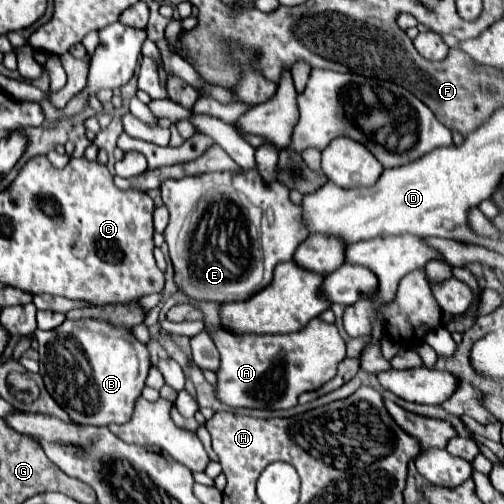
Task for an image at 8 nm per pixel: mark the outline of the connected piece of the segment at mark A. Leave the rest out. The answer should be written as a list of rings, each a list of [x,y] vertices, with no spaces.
[[[315,317],[305,329],[287,335],[233,335],[225,329],[209,333],[221,353],[221,369],[217,383],[217,399],[231,407],[255,407],[255,409],[291,409],[297,405],[297,397],[305,391],[319,389],[337,373],[339,361],[345,359],[345,341],[341,339],[335,325],[329,325]]]

